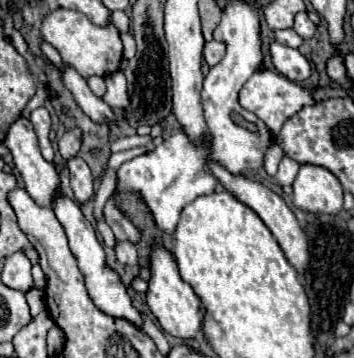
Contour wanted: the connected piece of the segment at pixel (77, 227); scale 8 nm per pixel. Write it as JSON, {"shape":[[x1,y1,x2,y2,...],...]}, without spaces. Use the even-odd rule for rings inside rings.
{"shape":[[57,192,57,194,55,194,55,202,53,202,53,212,55,212,57,220,61,222,61,226,65,228,65,234,67,234,67,240,69,240,69,246,71,246,71,252,75,254,75,258,77,258,77,262,79,262,79,268,81,268,81,272,85,274,87,290,89,290,93,302,97,304,97,308,103,310,103,312,109,314,109,316,127,318,127,320,131,320,133,324,141,326,141,314,139,314,139,310,131,304,131,298,127,296,125,286,121,284,117,272,107,268,103,246,99,244,99,240,97,240,97,236,95,236,95,230,93,230,91,222,87,222,87,218,83,216,81,208,79,208,71,198,65,198,61,192]]}

